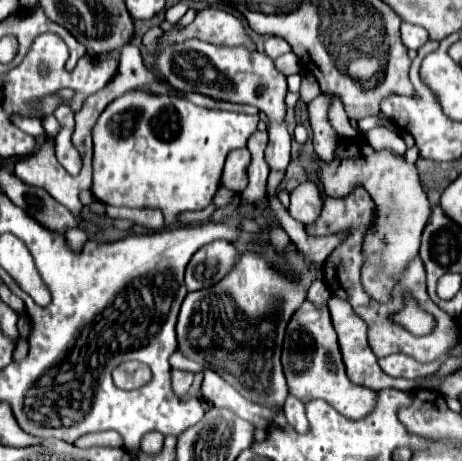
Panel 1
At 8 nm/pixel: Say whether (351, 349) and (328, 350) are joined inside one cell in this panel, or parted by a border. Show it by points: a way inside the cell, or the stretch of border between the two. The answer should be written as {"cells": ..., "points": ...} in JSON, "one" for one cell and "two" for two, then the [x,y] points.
{"cells":"two","points":[[328,307],[334,329],[337,333],[346,373],[350,381],[356,385],[373,389],[378,393]]}

